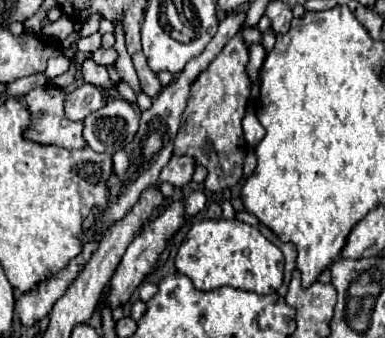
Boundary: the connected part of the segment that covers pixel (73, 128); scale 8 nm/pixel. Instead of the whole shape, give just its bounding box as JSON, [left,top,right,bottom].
[23,83,87,149]

